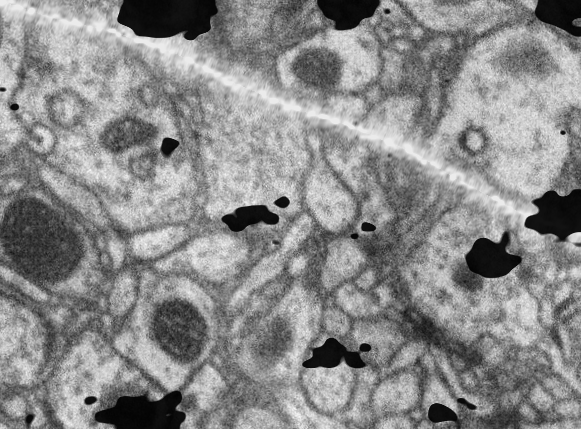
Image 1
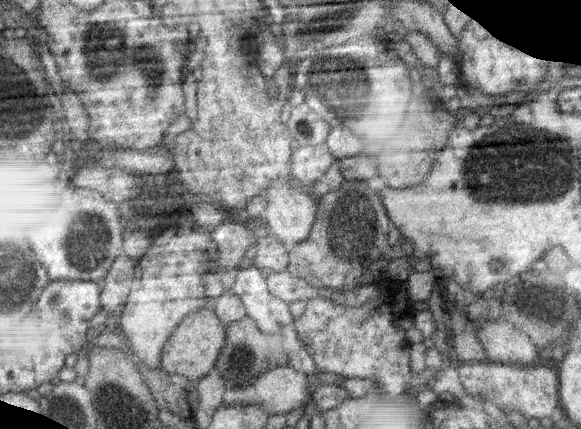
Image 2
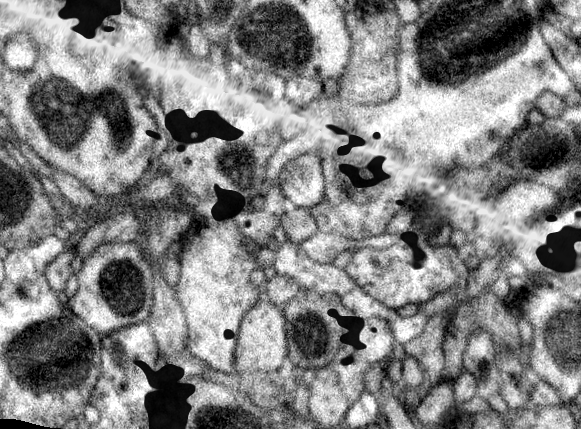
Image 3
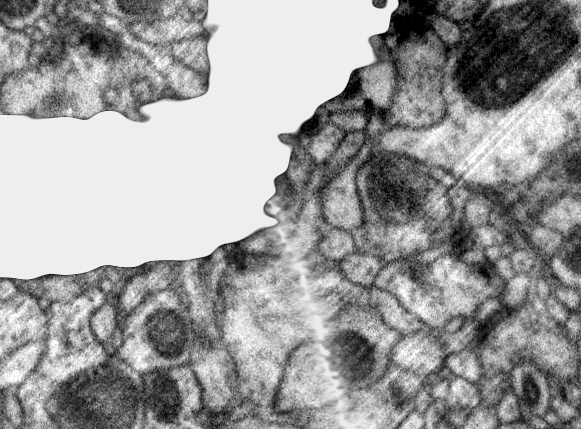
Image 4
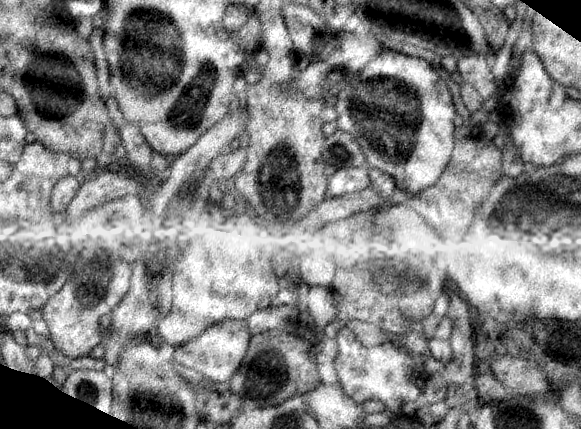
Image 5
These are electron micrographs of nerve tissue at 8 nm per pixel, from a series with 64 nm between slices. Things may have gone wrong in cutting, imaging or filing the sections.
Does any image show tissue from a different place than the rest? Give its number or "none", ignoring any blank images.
none

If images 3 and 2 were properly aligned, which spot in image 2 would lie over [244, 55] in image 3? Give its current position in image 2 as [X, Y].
[302, 90]

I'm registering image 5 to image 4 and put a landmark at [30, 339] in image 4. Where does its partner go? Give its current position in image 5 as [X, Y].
[0, 160]

